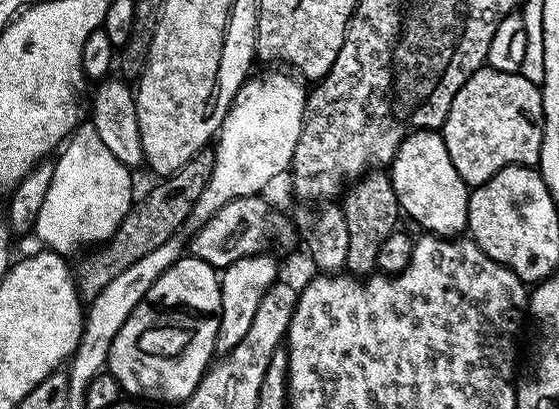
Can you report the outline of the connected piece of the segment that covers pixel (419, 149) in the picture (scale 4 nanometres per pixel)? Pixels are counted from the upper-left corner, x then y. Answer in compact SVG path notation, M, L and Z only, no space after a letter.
M440 130L413 131L407 136L393 158L391 178L402 212L410 215L422 232L457 237L468 228L471 188L459 177L455 165L451 165L451 153L447 153Z

